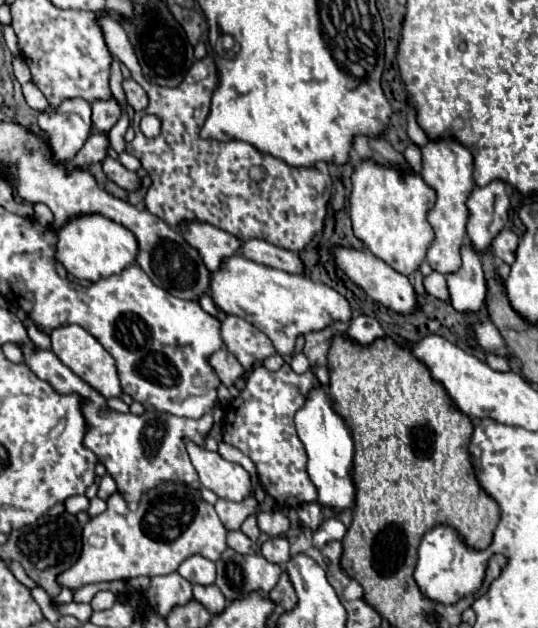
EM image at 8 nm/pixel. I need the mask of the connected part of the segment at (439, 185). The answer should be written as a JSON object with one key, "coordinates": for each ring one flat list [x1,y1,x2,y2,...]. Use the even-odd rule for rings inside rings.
{"coordinates":[[438,138,422,146,422,176,436,190,436,204,428,212,428,222,434,228,434,242,428,248,426,260,442,274,460,268,460,246,466,236,466,198,472,190,472,154,456,138]]}

